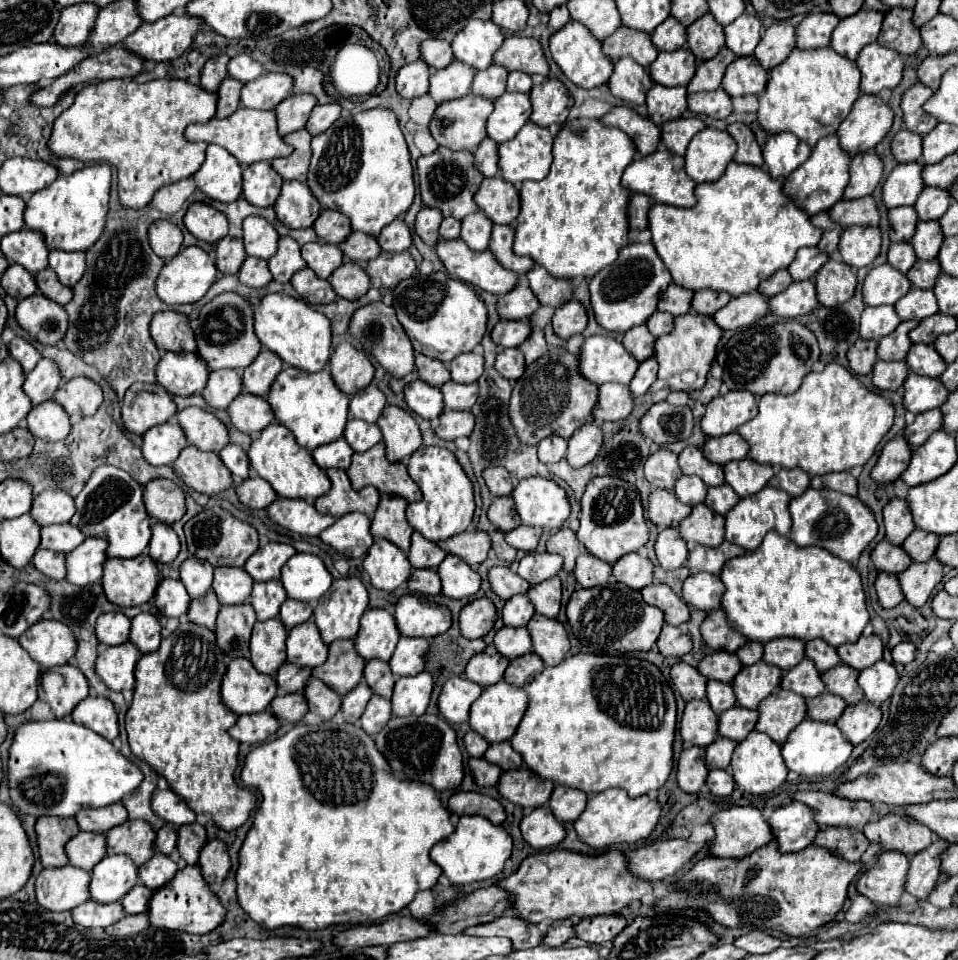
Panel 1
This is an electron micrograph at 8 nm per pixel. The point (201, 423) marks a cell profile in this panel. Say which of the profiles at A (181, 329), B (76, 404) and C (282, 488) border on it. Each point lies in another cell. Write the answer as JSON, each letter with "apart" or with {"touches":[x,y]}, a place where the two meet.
{"A":"apart","B":"apart","C":"apart"}

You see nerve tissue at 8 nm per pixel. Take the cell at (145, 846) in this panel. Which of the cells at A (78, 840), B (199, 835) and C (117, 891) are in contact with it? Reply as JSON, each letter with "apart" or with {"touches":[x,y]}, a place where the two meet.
{"A":{"touches":[105,844]},"B":"apart","C":{"touches":[126,855]}}

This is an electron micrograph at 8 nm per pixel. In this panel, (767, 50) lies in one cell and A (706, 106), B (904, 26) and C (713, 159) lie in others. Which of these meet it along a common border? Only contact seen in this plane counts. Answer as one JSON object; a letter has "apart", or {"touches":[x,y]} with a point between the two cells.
{"A":"apart","B":"apart","C":"apart"}

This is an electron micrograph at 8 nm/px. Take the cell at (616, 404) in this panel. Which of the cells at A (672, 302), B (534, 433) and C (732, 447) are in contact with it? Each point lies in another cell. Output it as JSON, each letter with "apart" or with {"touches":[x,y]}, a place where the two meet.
{"A":"apart","B":{"touches":[595,403]},"C":"apart"}

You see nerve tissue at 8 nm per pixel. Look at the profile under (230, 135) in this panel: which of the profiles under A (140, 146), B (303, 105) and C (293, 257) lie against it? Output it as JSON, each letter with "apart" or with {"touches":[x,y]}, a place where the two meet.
{"A":{"touches":[193,123]},"B":{"touches":[276,124]},"C":"apart"}

